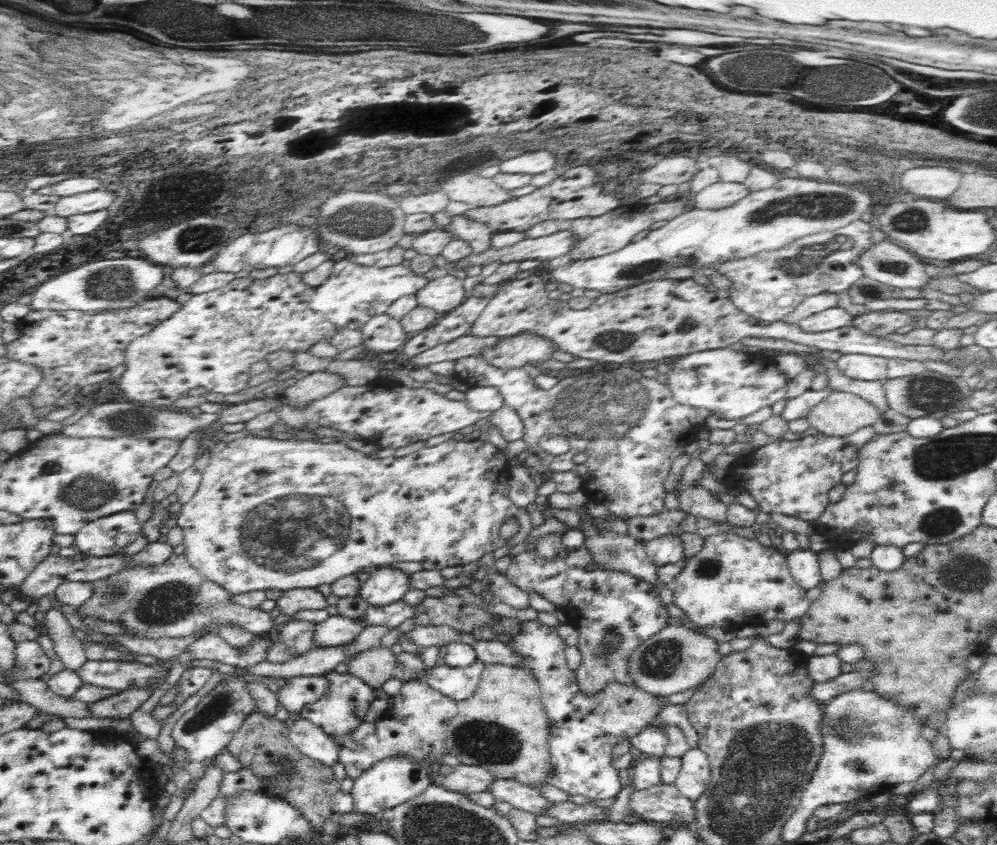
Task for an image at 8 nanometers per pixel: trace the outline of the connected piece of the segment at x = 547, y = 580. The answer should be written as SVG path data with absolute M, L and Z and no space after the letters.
M585 544L573 552L566 552L562 558L544 558L535 550L523 551L512 558L505 575L526 595L536 593L565 611L569 621L579 631L577 647L580 649L582 660L575 671L580 691L586 695L596 695L597 691L604 689L608 681L632 684L632 679L628 677L628 665L625 662L628 654L640 642L644 642L647 638L659 633L665 626L670 625L668 622L670 615L666 605L660 599L660 590L656 586L623 571L598 566Z

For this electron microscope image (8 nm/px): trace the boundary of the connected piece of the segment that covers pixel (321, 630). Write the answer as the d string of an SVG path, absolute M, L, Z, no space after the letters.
M329 616L316 625L314 643L319 646L337 647L351 643L366 627L367 621L352 620L347 616Z

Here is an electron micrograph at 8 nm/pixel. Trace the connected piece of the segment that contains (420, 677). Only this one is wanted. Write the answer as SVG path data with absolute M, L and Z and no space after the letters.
M478 658L464 668L452 668L446 664L436 665L419 671L415 678L410 680L426 683L451 701L464 701L474 695L486 665L488 664L484 664Z

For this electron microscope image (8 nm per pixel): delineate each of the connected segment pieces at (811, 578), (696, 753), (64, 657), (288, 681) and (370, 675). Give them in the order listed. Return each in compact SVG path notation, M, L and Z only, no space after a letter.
M798 548L794 552L787 552L786 560L794 580L805 591L816 588L821 580L819 556L811 548L804 550Z
M696 747L688 749L680 760L681 770L674 787L682 796L695 801L711 782L708 758Z
M51 608L44 612L44 624L53 649L64 668L69 671L78 670L86 658L82 650L82 641L74 635L74 628L68 623L61 609Z
M324 675L292 676L284 678L285 684L280 686L276 696L279 706L286 709L288 713L300 713L306 704L315 702L320 696L324 695L328 688L328 679Z
M374 646L356 653L349 662L348 673L363 679L372 689L394 677L396 657L389 647Z

